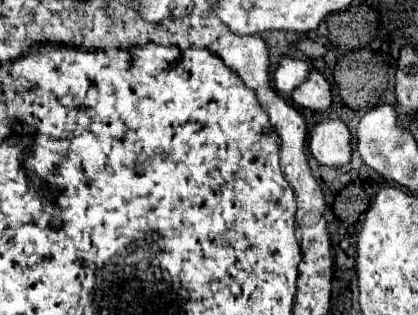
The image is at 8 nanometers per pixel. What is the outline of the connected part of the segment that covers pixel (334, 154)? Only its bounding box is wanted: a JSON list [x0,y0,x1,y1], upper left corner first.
[310,118,352,166]

